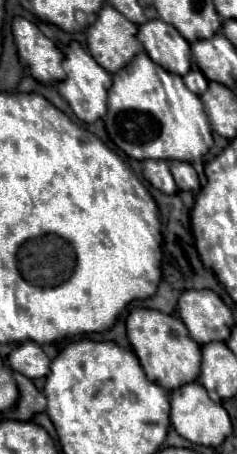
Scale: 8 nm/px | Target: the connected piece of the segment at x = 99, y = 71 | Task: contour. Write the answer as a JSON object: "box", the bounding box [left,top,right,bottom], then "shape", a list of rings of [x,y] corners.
{"box":[57,43,111,123],"shape":[[[71,43],[65,49],[65,61],[63,61],[63,69],[67,73],[67,79],[61,81],[57,85],[59,93],[67,99],[67,103],[71,105],[71,109],[75,111],[75,115],[85,121],[85,123],[95,123],[97,119],[101,119],[107,113],[107,91],[111,87],[111,73],[105,73],[105,69],[101,65],[97,65],[97,61],[79,45],[79,43]]]}

